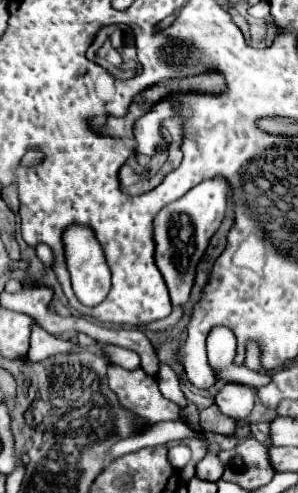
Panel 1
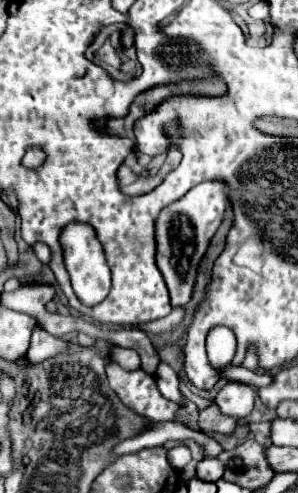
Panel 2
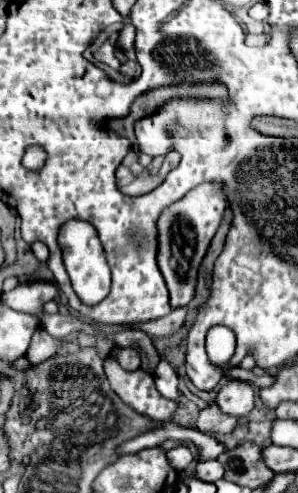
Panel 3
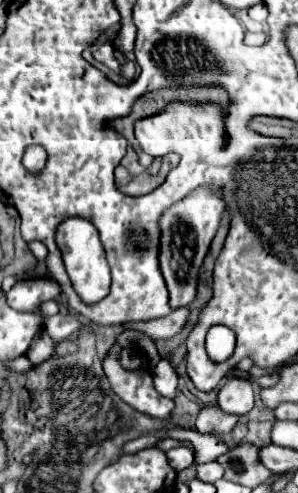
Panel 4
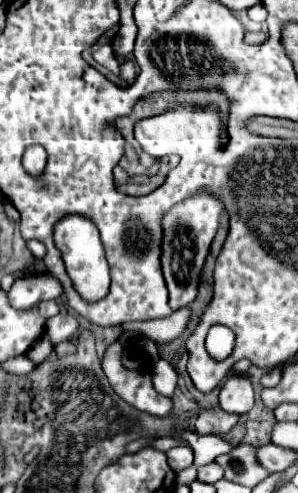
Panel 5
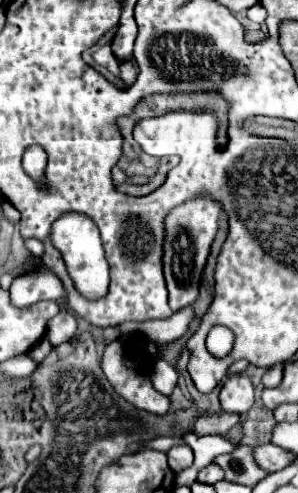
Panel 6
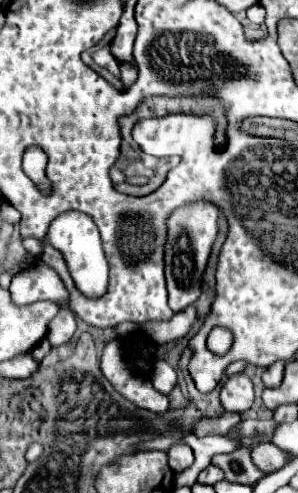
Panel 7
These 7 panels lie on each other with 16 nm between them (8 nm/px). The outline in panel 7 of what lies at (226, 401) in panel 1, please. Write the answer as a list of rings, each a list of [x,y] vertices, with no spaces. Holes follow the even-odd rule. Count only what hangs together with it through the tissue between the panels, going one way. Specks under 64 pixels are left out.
[[[234,374],[226,380],[220,392],[226,412],[244,412],[254,402],[254,386],[246,374]]]

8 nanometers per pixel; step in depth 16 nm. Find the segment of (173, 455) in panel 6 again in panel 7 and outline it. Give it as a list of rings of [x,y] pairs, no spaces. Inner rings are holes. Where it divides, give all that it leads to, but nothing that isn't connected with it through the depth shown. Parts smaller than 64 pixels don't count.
[[[174,444],[170,450],[168,450],[168,460],[170,460],[170,468],[174,472],[182,472],[186,470],[188,466],[192,466],[194,462],[194,452],[188,444]]]

